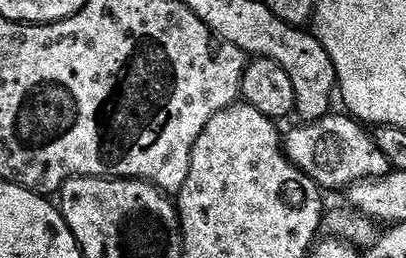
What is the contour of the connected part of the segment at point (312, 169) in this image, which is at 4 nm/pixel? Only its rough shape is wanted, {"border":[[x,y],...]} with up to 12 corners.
{"border":[[349,116],[302,123],[284,156],[323,189],[386,176],[373,136]]}

